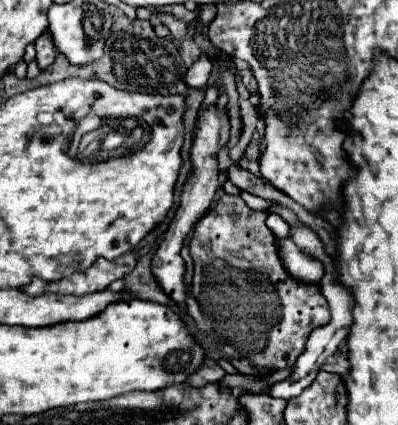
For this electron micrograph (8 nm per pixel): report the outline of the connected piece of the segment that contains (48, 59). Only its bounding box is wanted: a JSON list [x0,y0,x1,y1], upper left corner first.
[36,31,56,69]

